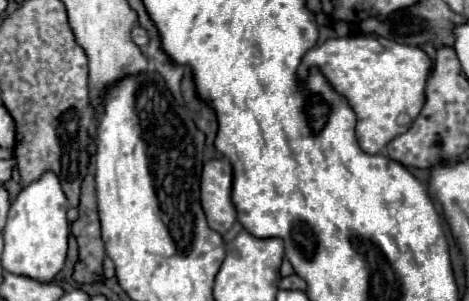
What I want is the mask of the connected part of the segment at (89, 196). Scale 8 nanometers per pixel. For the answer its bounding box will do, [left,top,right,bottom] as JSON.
[72,172,104,282]

